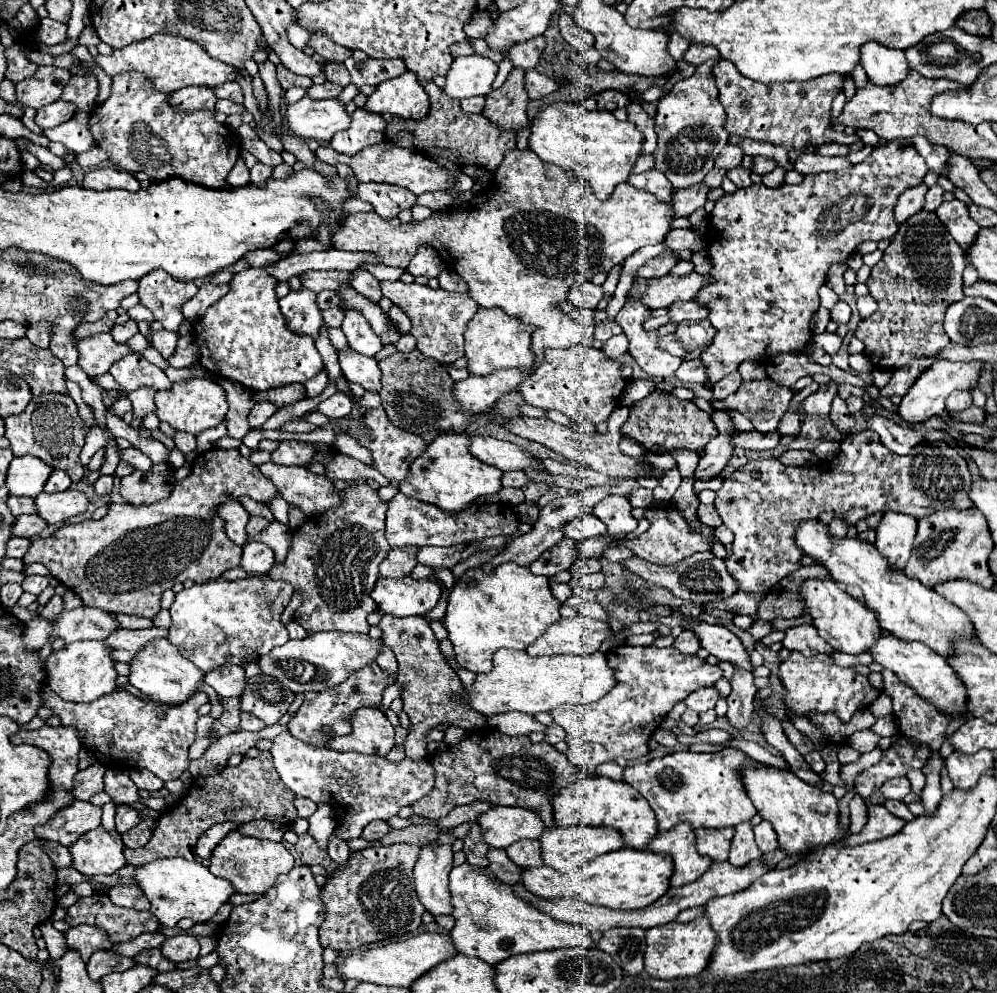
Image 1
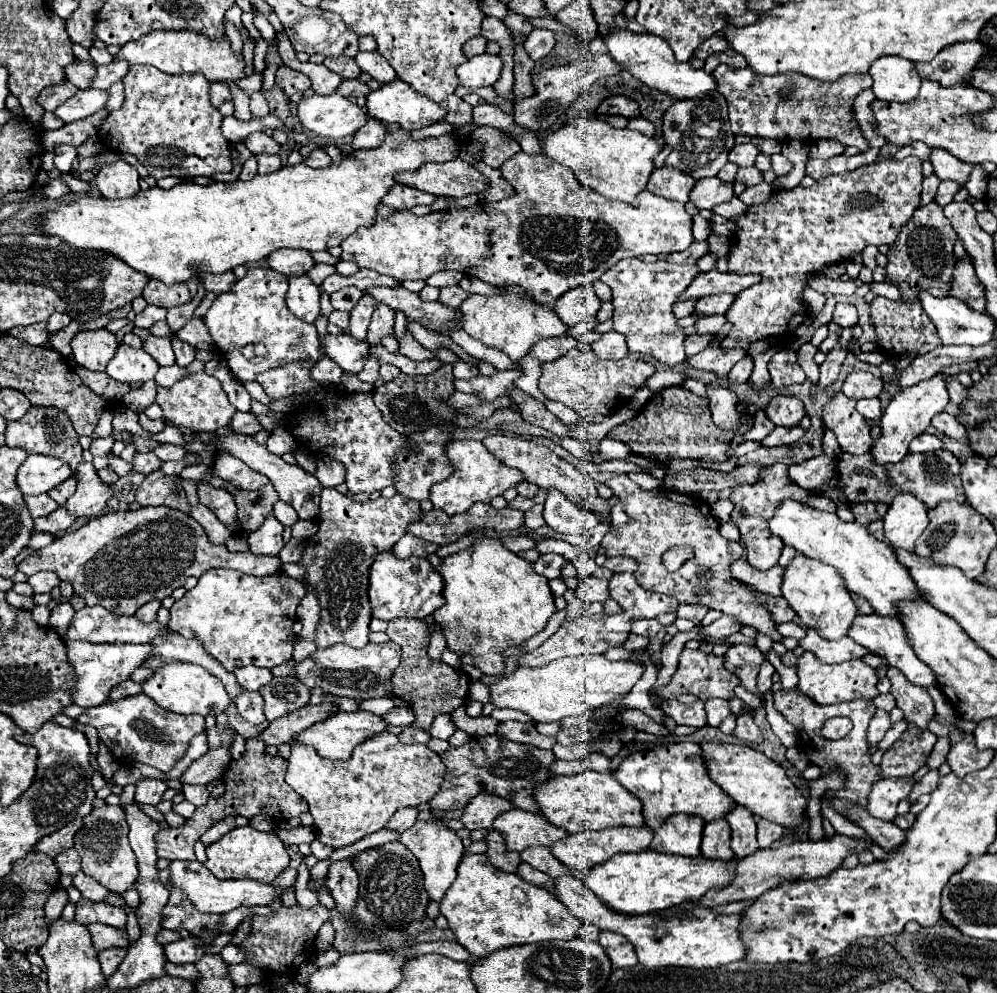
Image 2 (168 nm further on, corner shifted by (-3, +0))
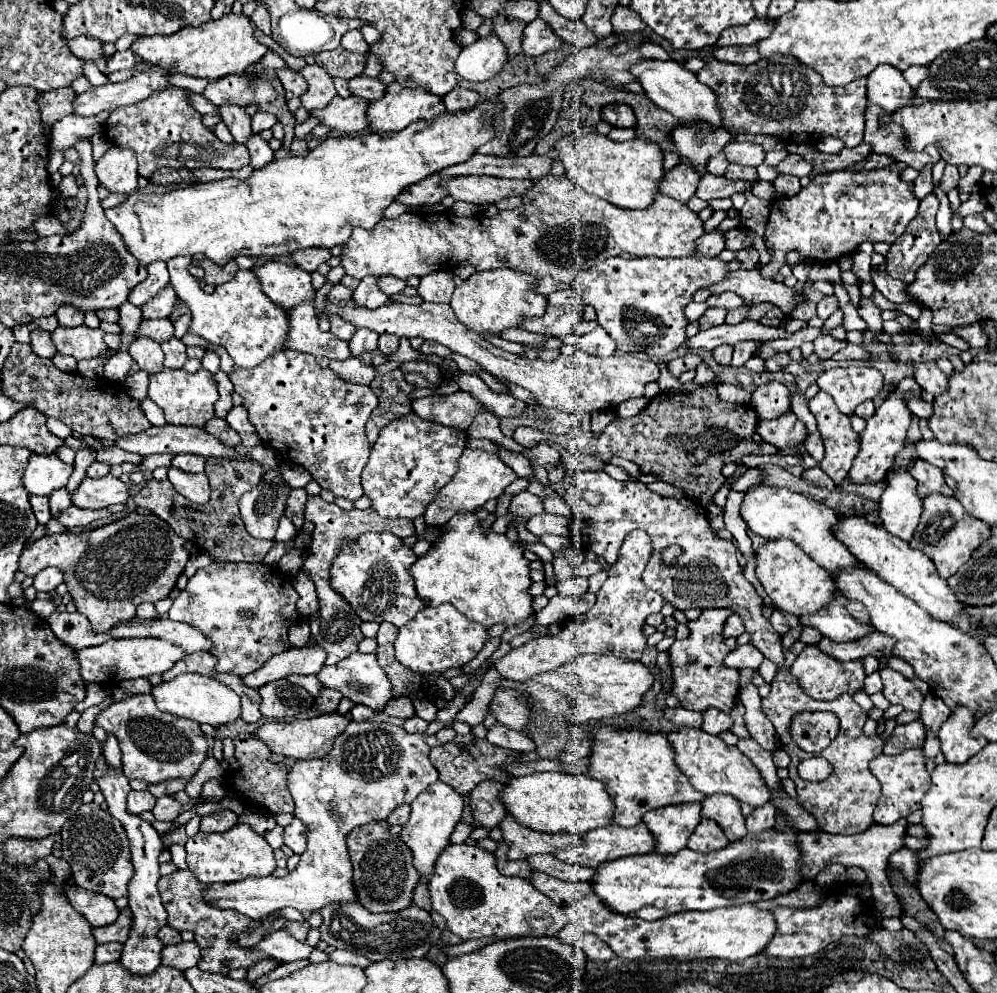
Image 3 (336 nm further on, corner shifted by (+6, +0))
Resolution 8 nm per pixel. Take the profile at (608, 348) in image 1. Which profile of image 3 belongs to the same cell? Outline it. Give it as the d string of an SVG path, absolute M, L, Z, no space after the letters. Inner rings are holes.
M596 326L596 330L592 330L590 334L578 338L578 348L594 356L612 356L616 352L616 342L608 336L604 328Z

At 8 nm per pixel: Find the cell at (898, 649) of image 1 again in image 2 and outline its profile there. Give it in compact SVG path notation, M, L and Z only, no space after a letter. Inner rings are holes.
M859 614L857 622L853 622L853 630L849 630L849 636L857 644L865 646L869 652L873 652L879 658L883 658L889 666L901 670L911 684L919 684L919 686L925 686L925 688L937 684L937 674L925 662L921 662L915 656L913 646L911 646L909 638L907 638L907 634L905 634L903 624L901 622L895 622L895 618L881 618L879 614L871 614L871 616L861 616Z

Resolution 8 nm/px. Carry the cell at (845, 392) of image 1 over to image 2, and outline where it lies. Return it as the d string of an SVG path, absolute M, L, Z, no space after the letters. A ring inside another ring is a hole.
M853 372L849 378L843 382L843 394L855 400L861 398L877 398L883 390L881 378L873 376L871 372Z

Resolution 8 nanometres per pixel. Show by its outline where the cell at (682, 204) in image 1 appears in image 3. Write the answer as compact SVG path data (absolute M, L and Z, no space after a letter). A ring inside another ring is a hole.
M710 172L700 178L700 186L696 190L696 196L702 200L714 200L714 198L730 198L732 194L746 192L752 186L752 182L746 180L728 180L726 176L712 176Z

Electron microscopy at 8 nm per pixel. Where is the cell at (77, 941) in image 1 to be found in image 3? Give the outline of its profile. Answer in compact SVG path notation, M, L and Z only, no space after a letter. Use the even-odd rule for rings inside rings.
M126 908L126 910L120 912L116 922L102 926L102 928L94 928L94 938L96 938L98 944L126 942L128 934L130 934L130 926L132 926L132 912L130 912L130 908Z

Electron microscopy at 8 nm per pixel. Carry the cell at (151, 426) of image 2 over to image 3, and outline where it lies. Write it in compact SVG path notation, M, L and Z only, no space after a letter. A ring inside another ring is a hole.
M12 344L10 356L4 362L2 392L10 398L16 398L18 402L30 402L42 414L62 420L70 430L94 438L106 438L114 442L124 434L136 434L152 426L144 416L140 402L128 396L124 384L106 380L102 382L98 378L86 378L76 372L62 372L52 364L52 360L32 354L28 344Z

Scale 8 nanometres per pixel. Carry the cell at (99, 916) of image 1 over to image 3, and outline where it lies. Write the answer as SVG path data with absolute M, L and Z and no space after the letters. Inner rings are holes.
M70 884L66 888L66 896L76 912L80 912L94 928L108 926L118 918L118 908L114 900L104 898L104 894L88 892L76 884Z

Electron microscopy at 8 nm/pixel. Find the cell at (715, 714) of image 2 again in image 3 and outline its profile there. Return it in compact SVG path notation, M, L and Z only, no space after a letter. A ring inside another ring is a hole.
M706 710L704 712L704 724L702 724L702 730L708 732L708 734L722 734L722 732L728 732L732 728L732 718L730 714L724 714L720 710Z

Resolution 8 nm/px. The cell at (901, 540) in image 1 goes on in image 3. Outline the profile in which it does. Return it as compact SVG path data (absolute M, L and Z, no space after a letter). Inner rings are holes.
M906 440L904 448L896 454L892 468L886 472L886 490L884 490L882 498L880 498L880 510L878 510L878 516L880 516L882 524L884 524L884 528L890 534L894 534L894 536L898 536L898 538L902 538L906 542L912 538L912 534L914 534L914 530L918 526L918 518L922 514L922 500L916 494L916 480L908 472L908 468L912 466L912 462L916 458L918 458L918 454L916 454L914 442Z

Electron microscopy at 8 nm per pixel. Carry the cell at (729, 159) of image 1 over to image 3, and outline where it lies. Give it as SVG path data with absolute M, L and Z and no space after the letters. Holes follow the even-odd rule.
M730 140L724 146L724 152L726 152L728 162L744 164L744 166L758 166L758 164L764 162L764 156L766 156L766 152L762 150L760 144L736 142L736 140Z

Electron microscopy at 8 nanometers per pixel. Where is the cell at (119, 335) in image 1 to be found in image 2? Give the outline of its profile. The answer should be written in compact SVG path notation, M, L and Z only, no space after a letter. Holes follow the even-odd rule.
M147 306L143 312L139 312L139 314L135 316L133 326L137 326L137 328L151 328L155 322L165 320L165 314L167 314L165 308L159 308L159 306Z

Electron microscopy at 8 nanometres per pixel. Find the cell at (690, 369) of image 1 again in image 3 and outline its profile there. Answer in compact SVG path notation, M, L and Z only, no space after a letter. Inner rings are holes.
M718 346L712 350L712 358L718 362L718 364L730 364L732 360L732 346Z

